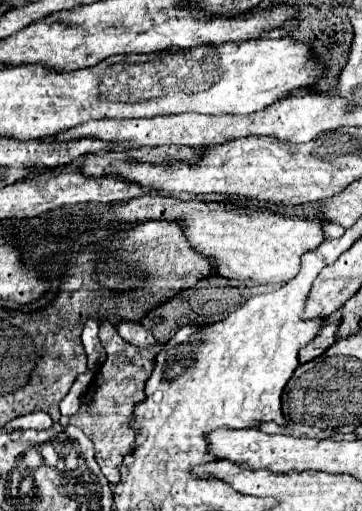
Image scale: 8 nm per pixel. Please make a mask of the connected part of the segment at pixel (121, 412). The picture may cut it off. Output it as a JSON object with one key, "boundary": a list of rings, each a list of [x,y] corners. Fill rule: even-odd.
{"boundary":[[[108,320],[100,322],[100,340],[106,350],[106,362],[94,376],[94,382],[90,384],[88,392],[82,396],[80,410],[70,416],[70,424],[82,428],[84,434],[94,442],[96,462],[100,464],[100,470],[108,478],[108,482],[116,486],[118,466],[132,450],[132,444],[136,440],[130,426],[134,406],[144,400],[144,384],[152,374],[154,358],[164,348],[164,342],[156,342],[152,344],[152,348],[136,348],[134,344],[128,344]]]}

